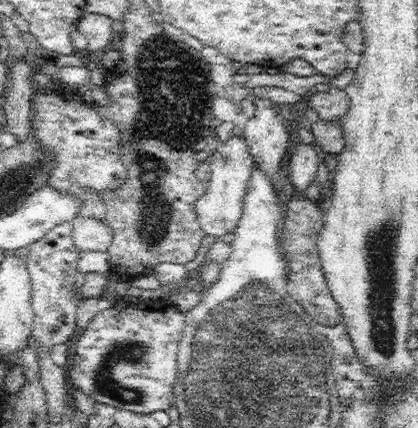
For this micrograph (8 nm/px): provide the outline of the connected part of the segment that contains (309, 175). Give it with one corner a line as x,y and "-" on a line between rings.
301,141
295,147
289,163
289,180
301,194
309,185
318,183
317,173
323,166
322,158
322,154
313,145

